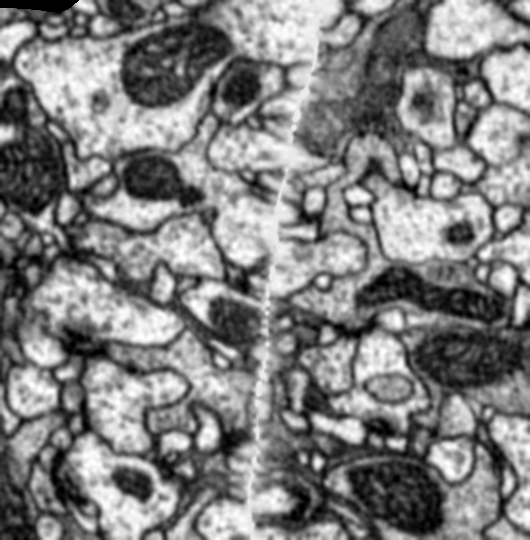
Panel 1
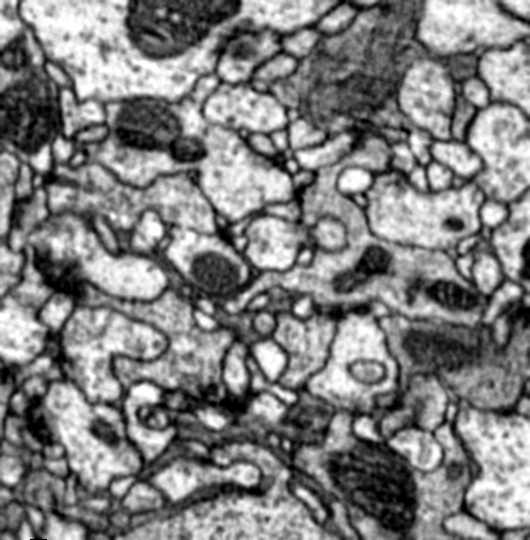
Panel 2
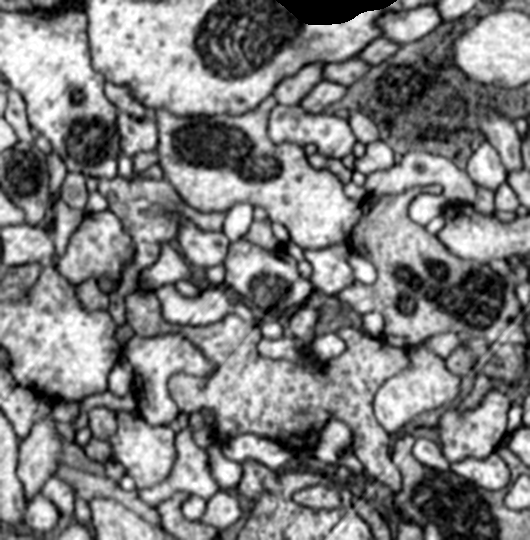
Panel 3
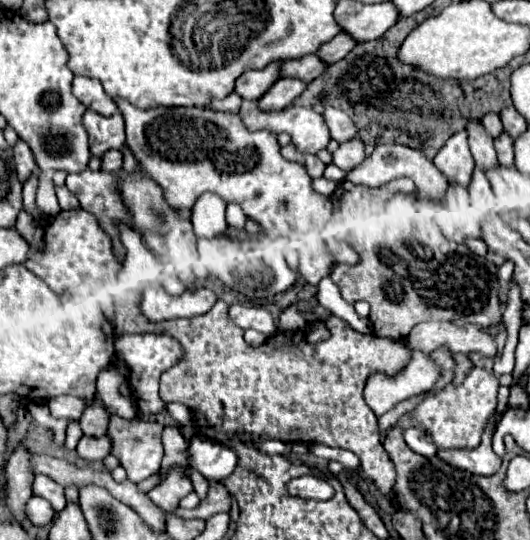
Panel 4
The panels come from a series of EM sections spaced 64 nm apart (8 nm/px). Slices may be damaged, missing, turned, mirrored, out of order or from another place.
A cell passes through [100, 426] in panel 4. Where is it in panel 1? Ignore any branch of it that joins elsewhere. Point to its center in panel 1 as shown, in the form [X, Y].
[61, 439]

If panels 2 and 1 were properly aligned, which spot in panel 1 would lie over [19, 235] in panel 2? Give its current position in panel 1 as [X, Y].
[33, 296]

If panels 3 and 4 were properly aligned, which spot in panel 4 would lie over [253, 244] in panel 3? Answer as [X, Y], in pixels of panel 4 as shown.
[227, 241]

